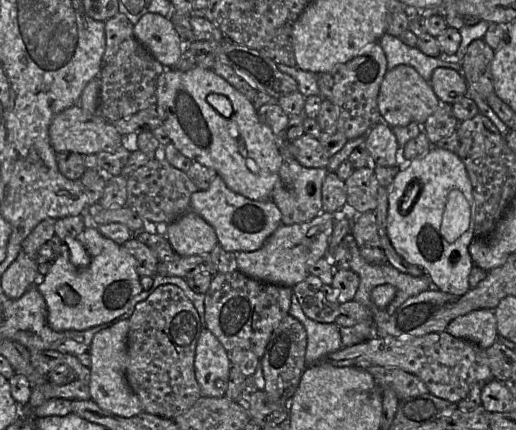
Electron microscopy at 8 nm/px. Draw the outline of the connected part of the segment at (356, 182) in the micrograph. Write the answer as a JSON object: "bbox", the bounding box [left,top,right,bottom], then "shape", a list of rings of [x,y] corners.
{"bbox":[345,166,378,220],"shape":[[[371,166],[354,169],[345,180],[347,214],[355,220],[358,213],[374,211],[377,207],[378,182]]]}

